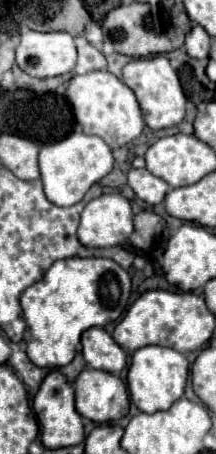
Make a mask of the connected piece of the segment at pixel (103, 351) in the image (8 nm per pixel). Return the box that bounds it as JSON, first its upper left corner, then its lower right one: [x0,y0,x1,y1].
[81,328,127,376]

